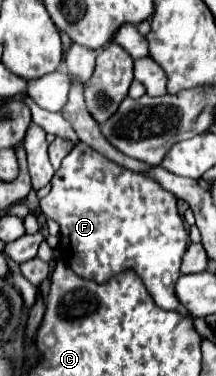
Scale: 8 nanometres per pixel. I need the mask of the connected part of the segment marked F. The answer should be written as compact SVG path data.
M78 143L62 161L62 167L54 173L52 191L40 199L40 210L46 217L58 221L60 255L70 261L66 265L76 271L76 275L104 283L110 277L132 269L142 279L158 307L182 311L182 305L178 305L178 297L174 295L174 283L180 277L182 251L190 241L184 219L178 215L176 197L170 195L170 191L162 191L162 187L158 187L158 183L154 183L150 177L142 177L126 167L120 167L108 161L104 155L98 155L92 147Z

